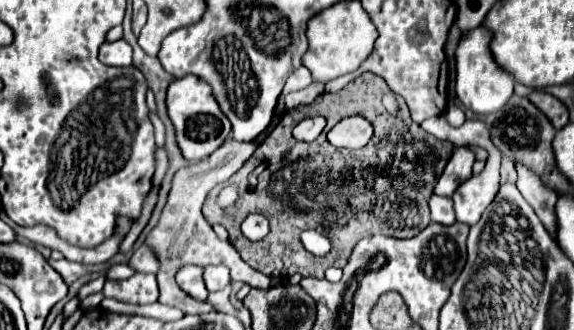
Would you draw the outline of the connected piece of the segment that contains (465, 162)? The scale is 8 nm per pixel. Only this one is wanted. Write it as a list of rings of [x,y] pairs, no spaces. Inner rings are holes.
[[[455,147],[443,175],[435,185],[435,193],[447,197],[453,195],[453,191],[471,177],[473,161],[475,161],[475,153],[469,147]]]

